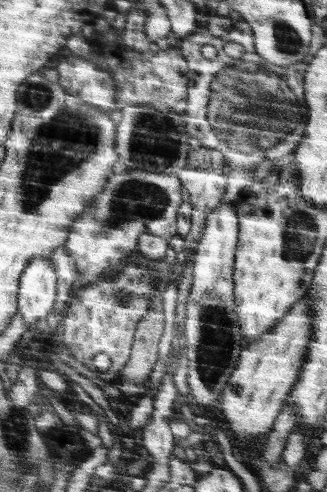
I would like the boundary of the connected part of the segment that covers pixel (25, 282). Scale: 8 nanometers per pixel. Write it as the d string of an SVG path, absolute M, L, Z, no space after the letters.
M37 257L24 273L20 285L20 314L25 316L30 326L52 315L57 291L59 281L52 257Z

